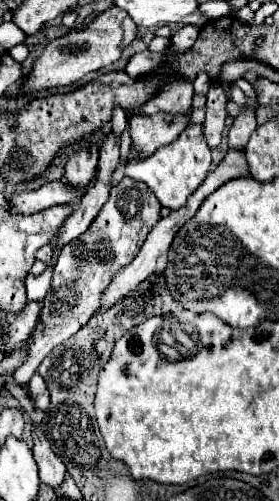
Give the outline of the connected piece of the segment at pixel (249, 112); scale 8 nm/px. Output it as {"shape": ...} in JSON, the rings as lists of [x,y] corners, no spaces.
{"shape":[[[245,107],[241,109],[241,113],[235,117],[235,123],[229,129],[229,149],[235,151],[243,151],[243,147],[247,145],[251,133],[255,131],[257,121],[255,121],[255,109],[253,107]]]}

